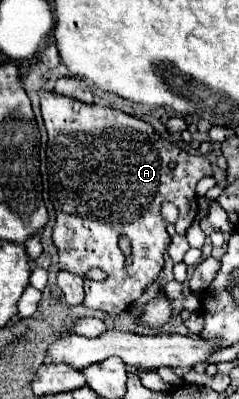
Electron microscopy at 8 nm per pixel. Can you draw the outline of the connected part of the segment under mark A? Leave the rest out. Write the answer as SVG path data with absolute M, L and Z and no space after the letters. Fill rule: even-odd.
M42 92L40 94L40 106L42 106L42 118L44 118L44 124L46 124L46 132L48 132L48 174L50 174L50 200L54 204L54 210L56 210L56 224L52 228L52 238L54 238L54 244L58 248L58 256L60 256L60 270L68 270L72 274L78 274L84 278L84 306L88 308L96 308L96 310L104 310L108 314L118 314L122 310L126 310L136 298L140 298L140 294L158 278L162 266L164 266L164 252L168 250L170 246L170 234L166 230L168 222L166 218L162 216L160 208L164 202L172 202L178 206L180 214L178 214L178 220L174 224L176 228L176 234L184 236L184 232L188 230L188 226L192 224L192 220L196 218L196 212L198 212L198 196L196 196L196 182L204 176L212 176L212 166L206 158L202 156L194 156L194 154L188 154L176 146L172 146L166 138L162 138L150 124L134 118L134 116L128 116L120 110L112 110L112 108L104 108L104 106L94 106L94 104L84 104L84 102L78 102L74 98L68 98L68 96L60 96L60 94L54 94L54 92ZM92 268L100 268L102 272L106 272L106 280L90 280L86 278L86 274L92 270Z

